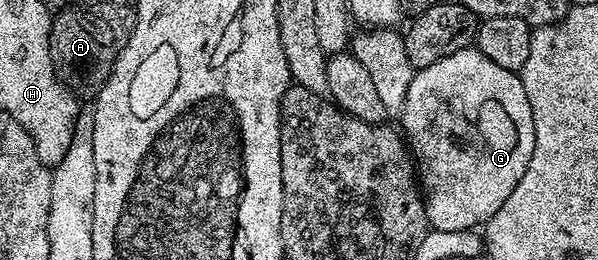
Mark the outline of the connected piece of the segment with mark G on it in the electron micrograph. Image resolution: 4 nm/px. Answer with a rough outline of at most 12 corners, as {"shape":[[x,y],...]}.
{"shape":[[473,46],[399,124],[430,229],[488,224],[535,150],[520,75]]}

